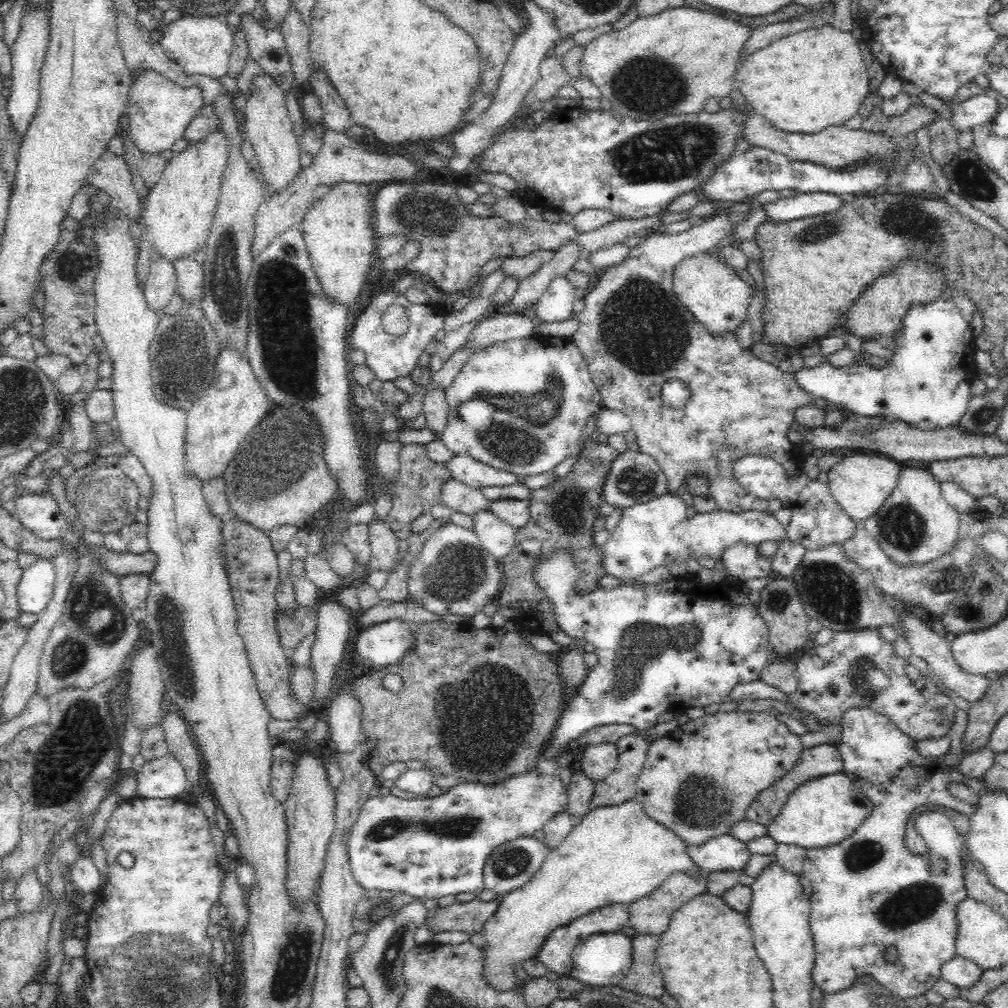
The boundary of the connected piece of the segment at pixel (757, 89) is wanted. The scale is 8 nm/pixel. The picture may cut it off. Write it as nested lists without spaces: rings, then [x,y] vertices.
[[[830,25],[782,36],[739,62],[735,87],[753,110],[780,130],[812,134],[828,126],[843,125],[848,118],[860,113],[860,105],[870,91],[870,76],[858,44],[851,32],[842,32]]]

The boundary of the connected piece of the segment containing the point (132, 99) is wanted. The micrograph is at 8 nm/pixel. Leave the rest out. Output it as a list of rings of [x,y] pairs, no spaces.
[[[152,69],[139,77],[127,97],[132,140],[143,153],[159,155],[183,138],[186,127],[204,105],[203,95],[200,88],[179,86]]]

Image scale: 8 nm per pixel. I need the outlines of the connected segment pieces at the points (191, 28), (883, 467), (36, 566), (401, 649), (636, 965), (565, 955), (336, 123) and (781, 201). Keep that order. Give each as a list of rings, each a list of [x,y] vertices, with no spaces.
[[[220,17],[178,18],[162,30],[159,40],[166,56],[180,65],[186,76],[202,74],[219,79],[226,76],[233,49],[233,28]]]
[[[882,455],[840,457],[839,462],[828,472],[828,487],[836,503],[852,520],[865,521],[868,517],[876,515],[880,506],[897,486],[900,470],[899,462],[883,457]]]
[[[38,559],[26,568],[16,585],[16,601],[20,612],[40,614],[52,598],[55,577],[55,569],[50,560]]]
[[[394,619],[391,621],[384,621],[367,629],[360,630],[358,638],[356,638],[356,654],[360,656],[361,660],[368,660],[374,668],[381,668],[398,662],[404,654],[408,654],[414,646],[414,631],[410,633],[410,628],[413,625],[406,621]]]
[[[636,934],[631,940],[631,970],[618,986],[640,996],[659,998],[665,991],[663,975],[657,967],[655,956],[659,938],[656,935]]]
[[[622,903],[605,905],[600,909],[593,910],[588,915],[580,916],[577,920],[572,920],[569,924],[555,928],[551,936],[548,936],[548,939],[540,946],[539,952],[534,958],[547,967],[548,971],[556,973],[558,976],[568,977],[570,972],[574,970],[574,964],[571,961],[572,952],[574,952],[574,948],[580,942],[584,942],[588,936],[595,935],[596,933],[610,934],[621,932],[621,928],[627,926],[628,920],[630,920],[628,905]]]
[[[311,71],[310,86],[323,108],[322,124],[334,132],[346,133],[353,125],[350,111],[326,77],[326,73]]]
[[[797,192],[795,196],[778,197],[769,204],[763,204],[763,210],[766,210],[766,216],[770,220],[789,222],[836,212],[843,204],[840,196],[830,192]]]

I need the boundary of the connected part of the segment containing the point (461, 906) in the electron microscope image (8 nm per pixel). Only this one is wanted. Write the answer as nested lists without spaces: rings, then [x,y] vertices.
[[[500,895],[490,901],[479,898],[469,902],[457,900],[452,906],[436,909],[427,925],[431,933],[460,931],[472,936],[483,932],[486,922],[498,912],[498,906]]]

